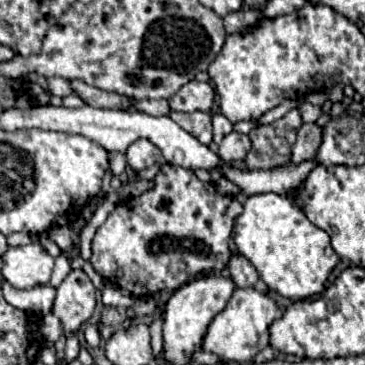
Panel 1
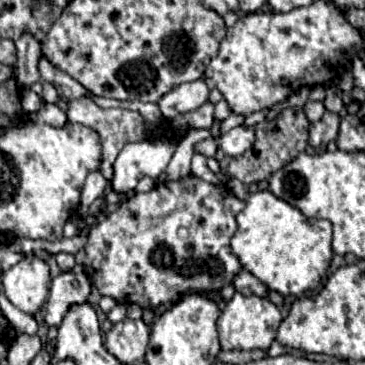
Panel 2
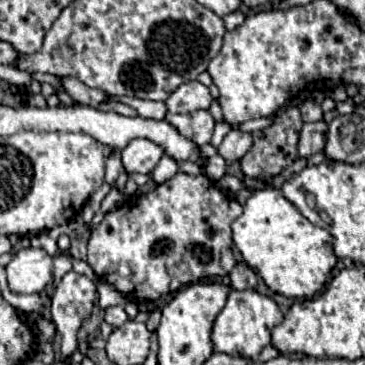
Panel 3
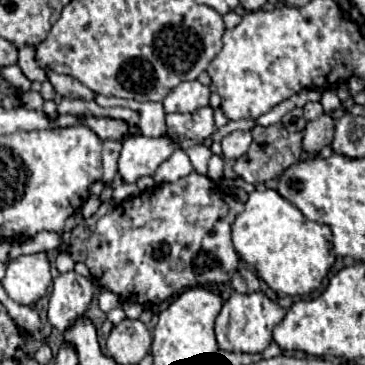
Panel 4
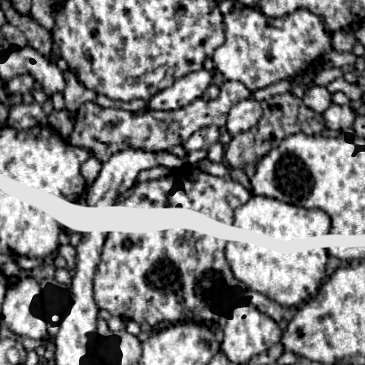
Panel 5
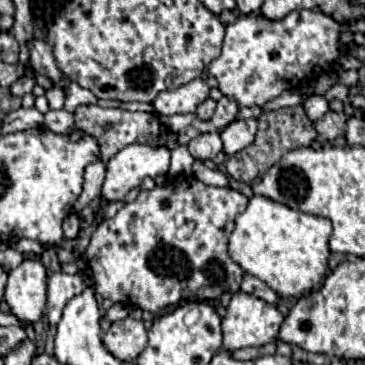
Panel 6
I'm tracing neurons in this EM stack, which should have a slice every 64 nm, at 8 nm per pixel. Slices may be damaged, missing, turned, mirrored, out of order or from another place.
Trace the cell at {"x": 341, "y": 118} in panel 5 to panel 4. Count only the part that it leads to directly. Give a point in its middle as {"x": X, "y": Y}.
{"x": 319, "y": 133}

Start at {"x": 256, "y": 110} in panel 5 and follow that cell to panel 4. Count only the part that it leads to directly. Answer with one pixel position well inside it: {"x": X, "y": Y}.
{"x": 235, "y": 146}

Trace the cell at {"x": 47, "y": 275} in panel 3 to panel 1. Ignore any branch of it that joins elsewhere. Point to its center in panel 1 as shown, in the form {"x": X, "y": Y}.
{"x": 24, "y": 267}

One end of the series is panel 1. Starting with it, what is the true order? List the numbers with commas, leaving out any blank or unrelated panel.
1, 3, 4, 2, 6, 5

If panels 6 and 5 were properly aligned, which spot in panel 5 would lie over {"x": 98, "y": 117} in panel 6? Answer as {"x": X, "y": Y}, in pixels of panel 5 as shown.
{"x": 98, "y": 115}

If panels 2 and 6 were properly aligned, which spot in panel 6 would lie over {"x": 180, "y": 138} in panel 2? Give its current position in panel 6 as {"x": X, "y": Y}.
{"x": 180, "y": 138}

